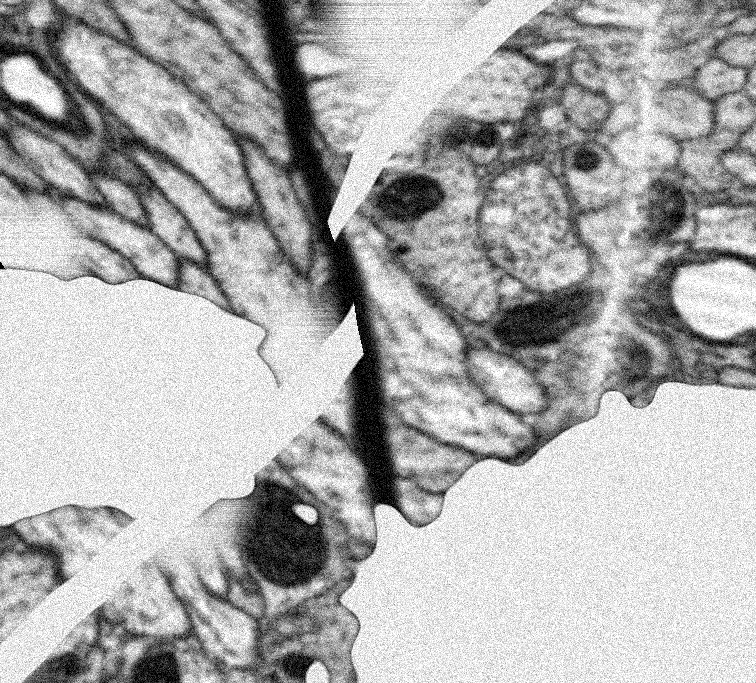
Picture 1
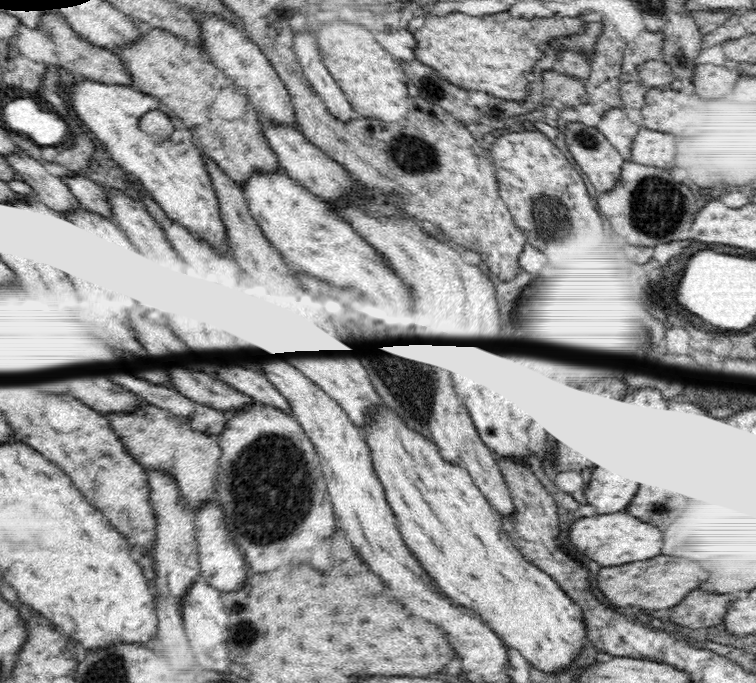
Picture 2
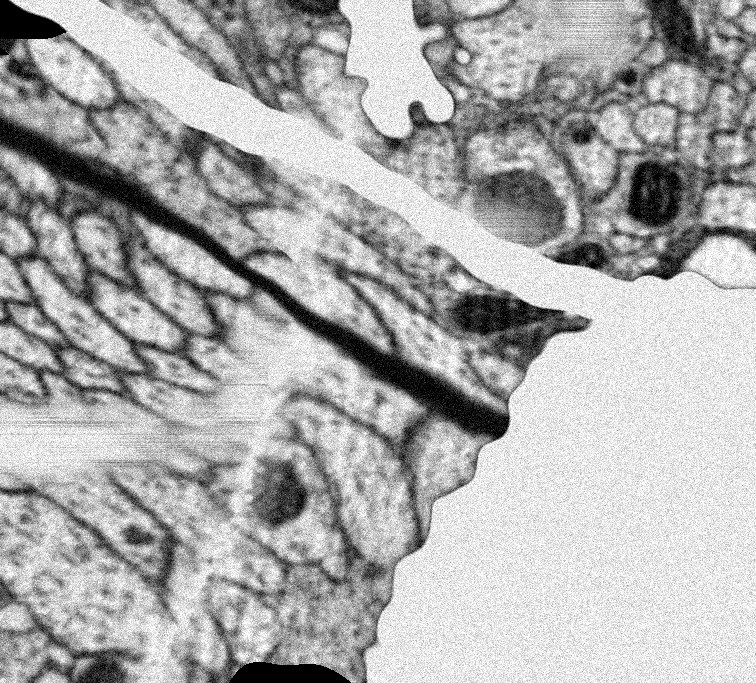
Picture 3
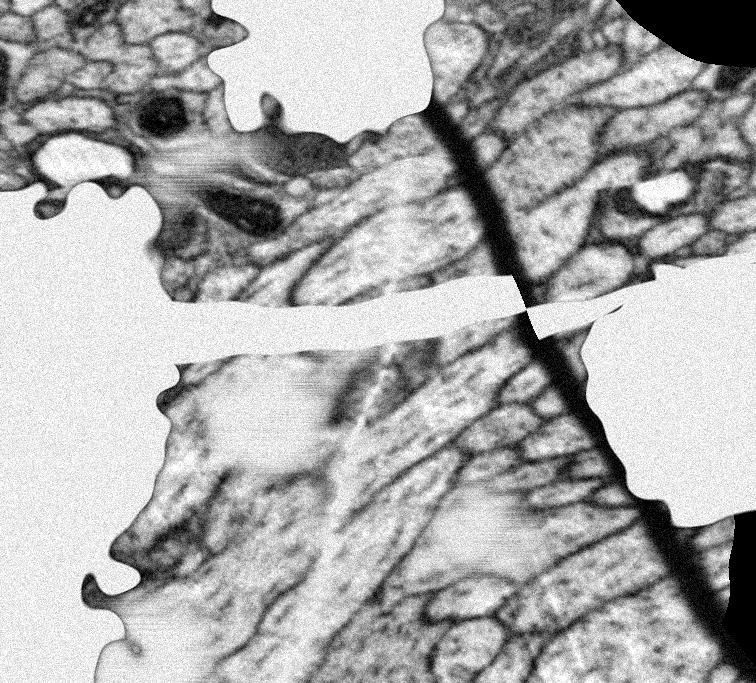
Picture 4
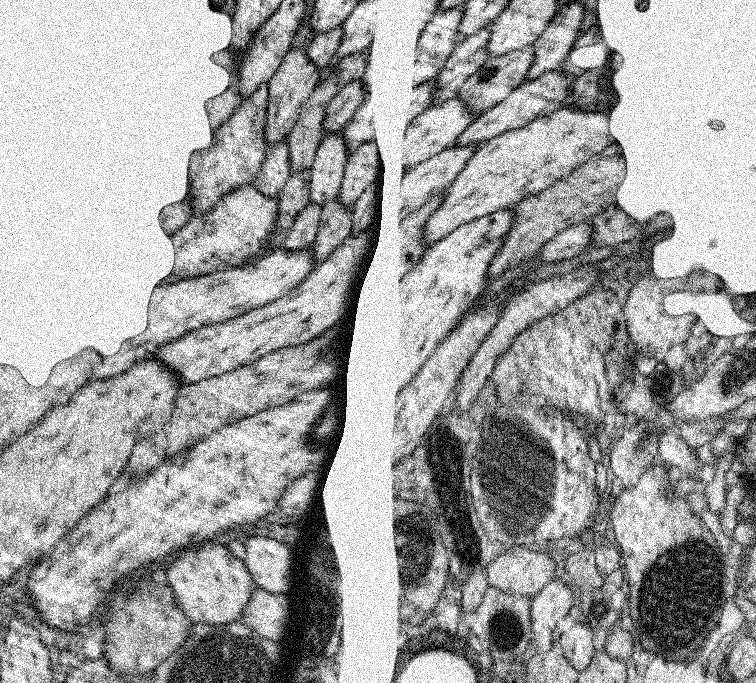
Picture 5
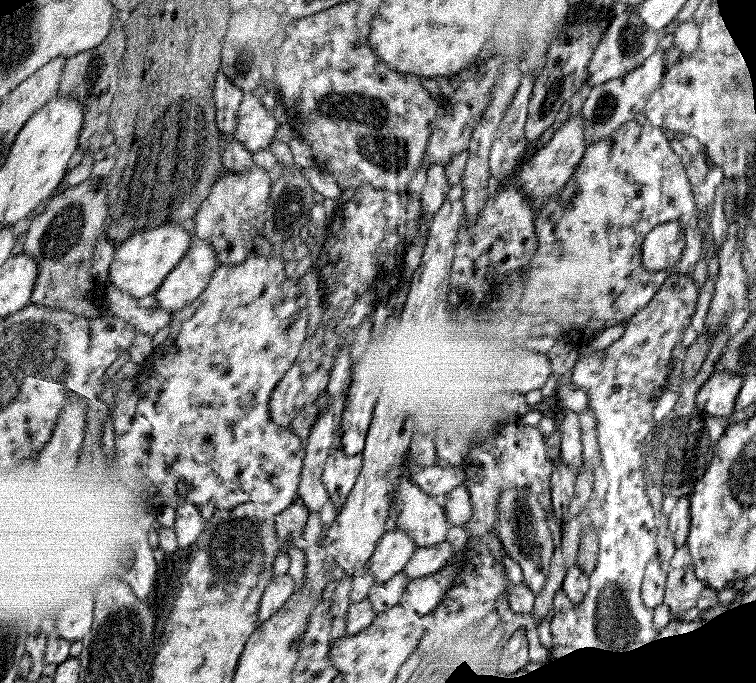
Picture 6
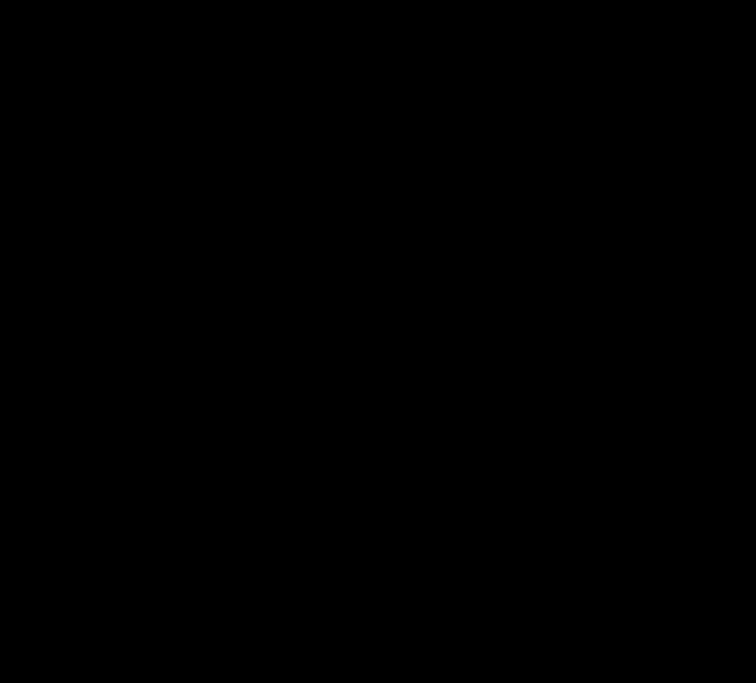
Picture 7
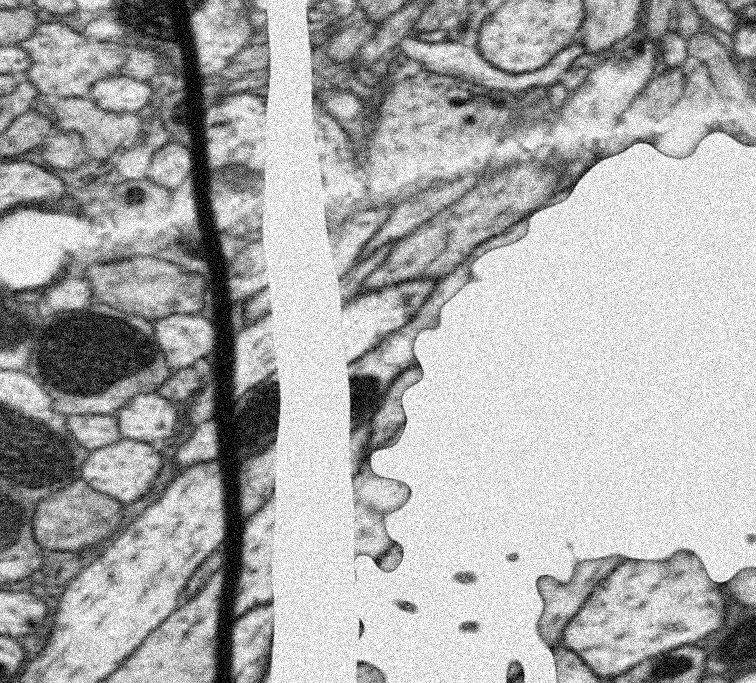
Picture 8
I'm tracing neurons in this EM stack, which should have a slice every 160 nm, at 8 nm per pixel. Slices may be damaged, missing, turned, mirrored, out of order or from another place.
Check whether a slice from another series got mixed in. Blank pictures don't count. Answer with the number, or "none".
6

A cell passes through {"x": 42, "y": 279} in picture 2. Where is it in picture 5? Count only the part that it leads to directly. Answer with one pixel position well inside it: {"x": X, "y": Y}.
{"x": 365, "y": 128}

